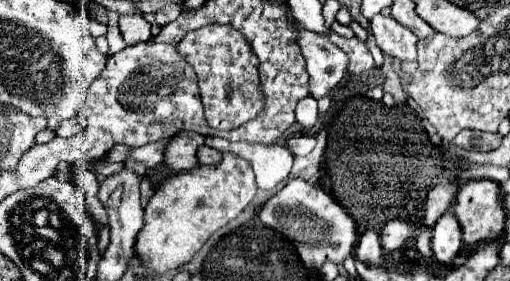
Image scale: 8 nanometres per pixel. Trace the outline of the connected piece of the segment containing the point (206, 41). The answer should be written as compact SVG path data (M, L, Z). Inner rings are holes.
M211 25L191 31L179 41L177 51L197 73L201 101L205 105L205 119L211 127L235 129L255 119L265 107L265 95L259 87L259 59L255 53L251 53L249 43L233 27Z

